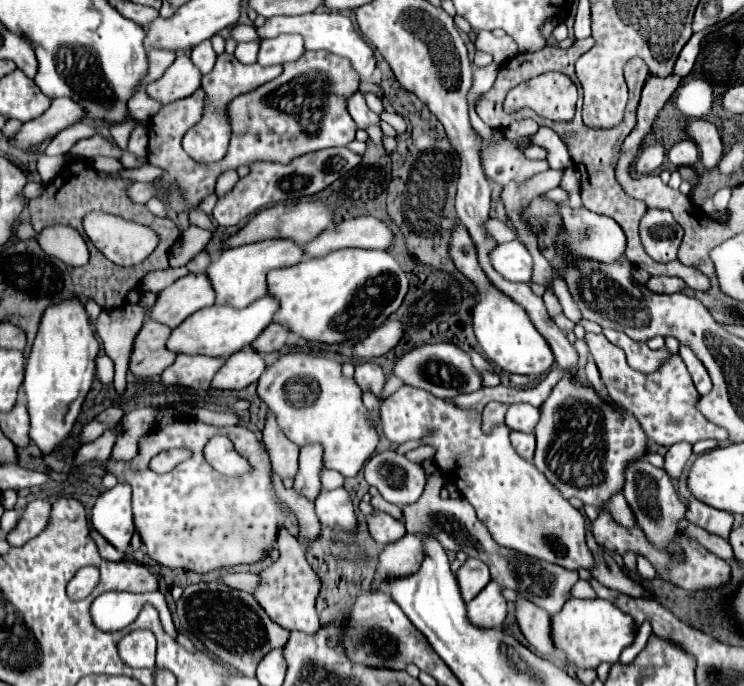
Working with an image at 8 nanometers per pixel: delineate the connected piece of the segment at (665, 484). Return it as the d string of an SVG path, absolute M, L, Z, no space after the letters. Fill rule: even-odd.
M640 460L636 464L630 464L628 470L626 470L624 498L628 500L630 508L634 510L636 522L644 530L646 538L654 546L664 548L672 540L672 536L678 532L678 528L676 528L678 520L684 518L684 514L686 514L686 504L678 498L674 486L670 482L670 476L664 470L648 464L646 460Z

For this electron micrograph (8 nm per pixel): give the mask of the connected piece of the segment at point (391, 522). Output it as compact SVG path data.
M374 510L372 514L366 516L366 524L368 524L368 530L370 530L370 536L380 544L390 544L390 542L396 542L400 540L400 536L406 534L406 528L400 520L392 518L390 514L386 512L380 512L380 510Z

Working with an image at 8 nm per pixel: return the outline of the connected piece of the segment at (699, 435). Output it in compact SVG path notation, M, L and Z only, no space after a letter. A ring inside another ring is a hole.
M586 334L584 340L600 370L602 382L606 384L606 390L608 390L608 396L612 398L612 402L624 406L626 412L636 416L636 420L640 422L640 426L644 428L644 432L648 434L648 438L652 442L656 442L660 446L672 446L682 440L696 444L698 440L704 440L704 438L714 438L718 442L726 442L726 438L728 438L726 430L718 430L716 424L710 424L694 408L694 404L698 400L698 392L678 354L670 354L656 372L644 374L644 372L632 370L626 364L624 352L618 346L610 344L604 334Z

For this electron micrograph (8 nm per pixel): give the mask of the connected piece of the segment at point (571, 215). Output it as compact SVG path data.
M560 204L560 214L564 218L564 234L560 238L560 242L564 242L560 244L560 256L564 256L564 260L566 260L566 254L574 254L574 256L592 258L598 262L612 262L612 260L618 260L620 254L624 252L626 236L612 218L594 214L586 208L572 210L570 206L564 206L564 204Z

